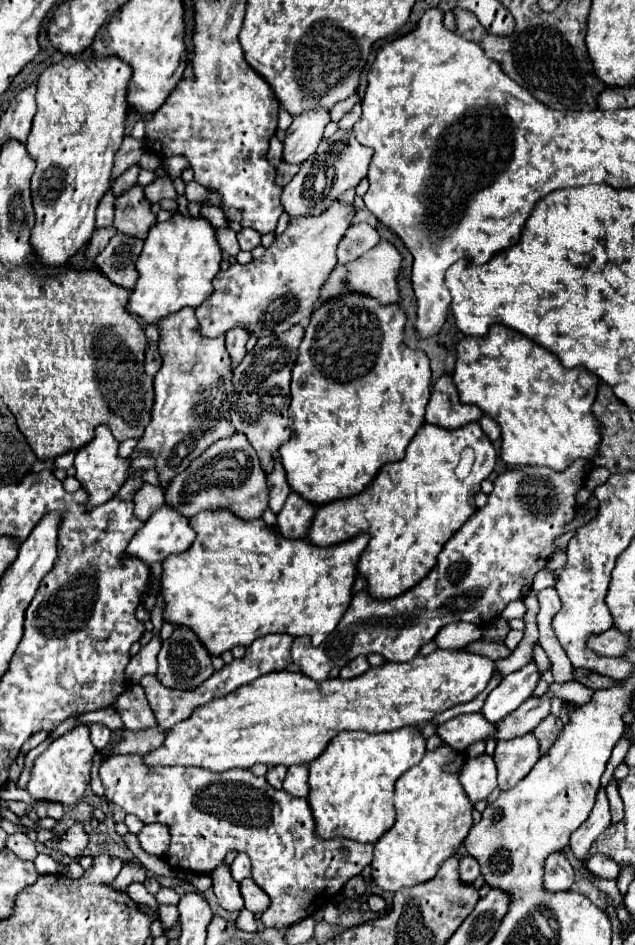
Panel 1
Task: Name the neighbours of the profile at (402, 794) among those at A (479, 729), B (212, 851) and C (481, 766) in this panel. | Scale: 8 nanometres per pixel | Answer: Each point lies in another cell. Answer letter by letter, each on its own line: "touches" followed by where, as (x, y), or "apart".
A: touches (452, 748)
B: touches (373, 854)
C: touches (463, 787)

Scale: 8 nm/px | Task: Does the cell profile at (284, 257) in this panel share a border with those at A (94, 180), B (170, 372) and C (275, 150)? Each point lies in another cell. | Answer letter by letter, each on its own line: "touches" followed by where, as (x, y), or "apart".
A: apart
B: touches (200, 328)
C: apart

